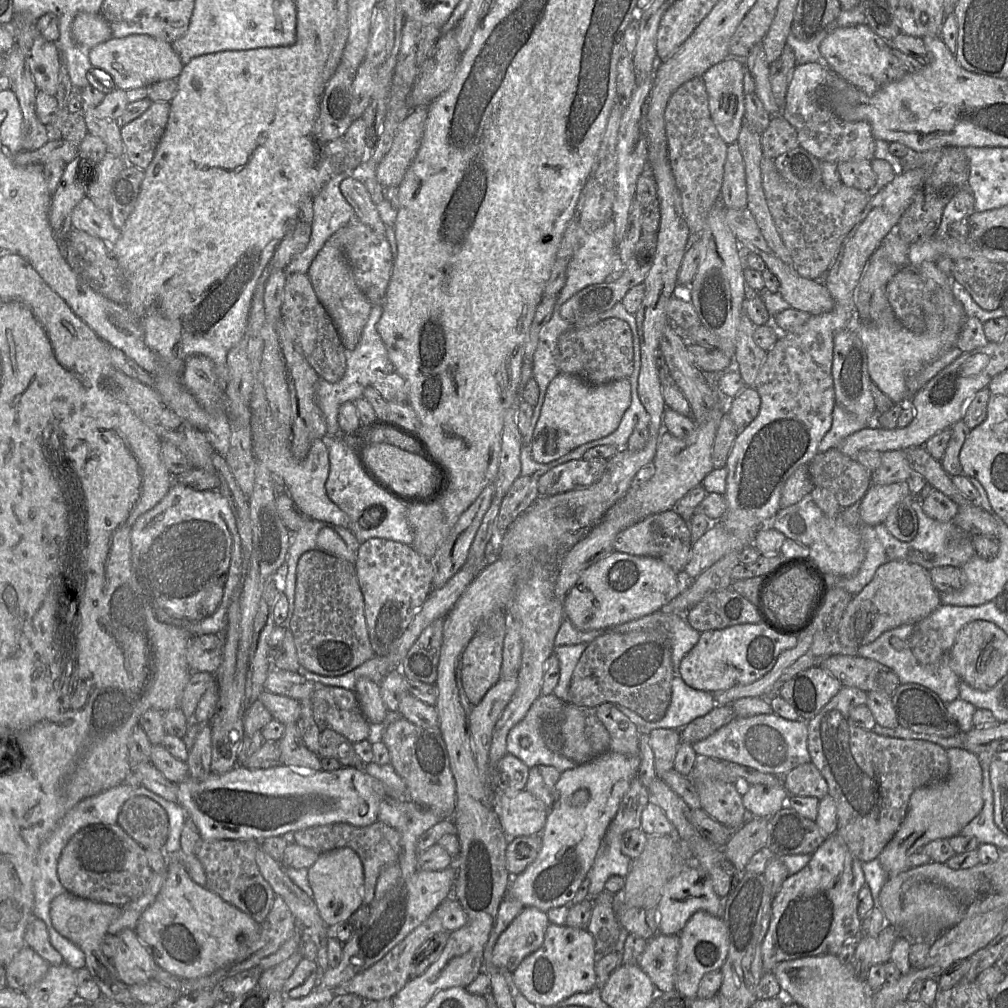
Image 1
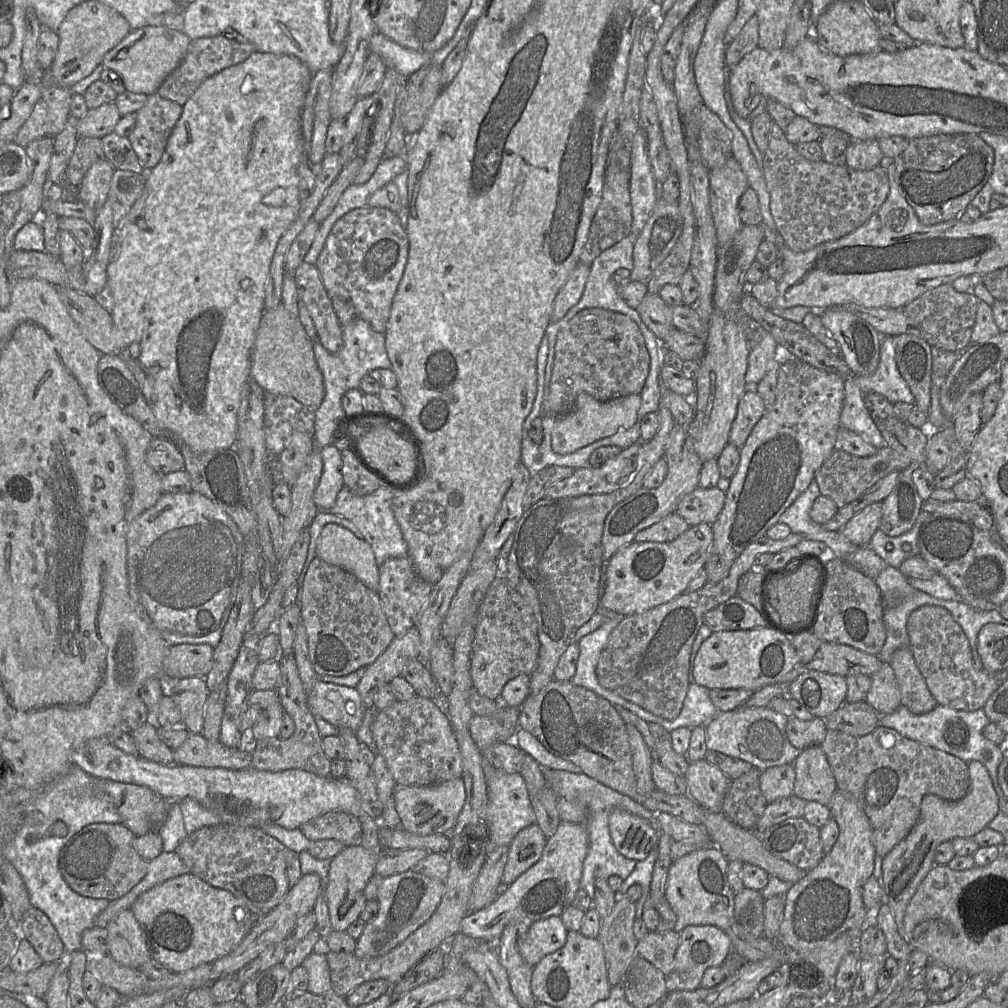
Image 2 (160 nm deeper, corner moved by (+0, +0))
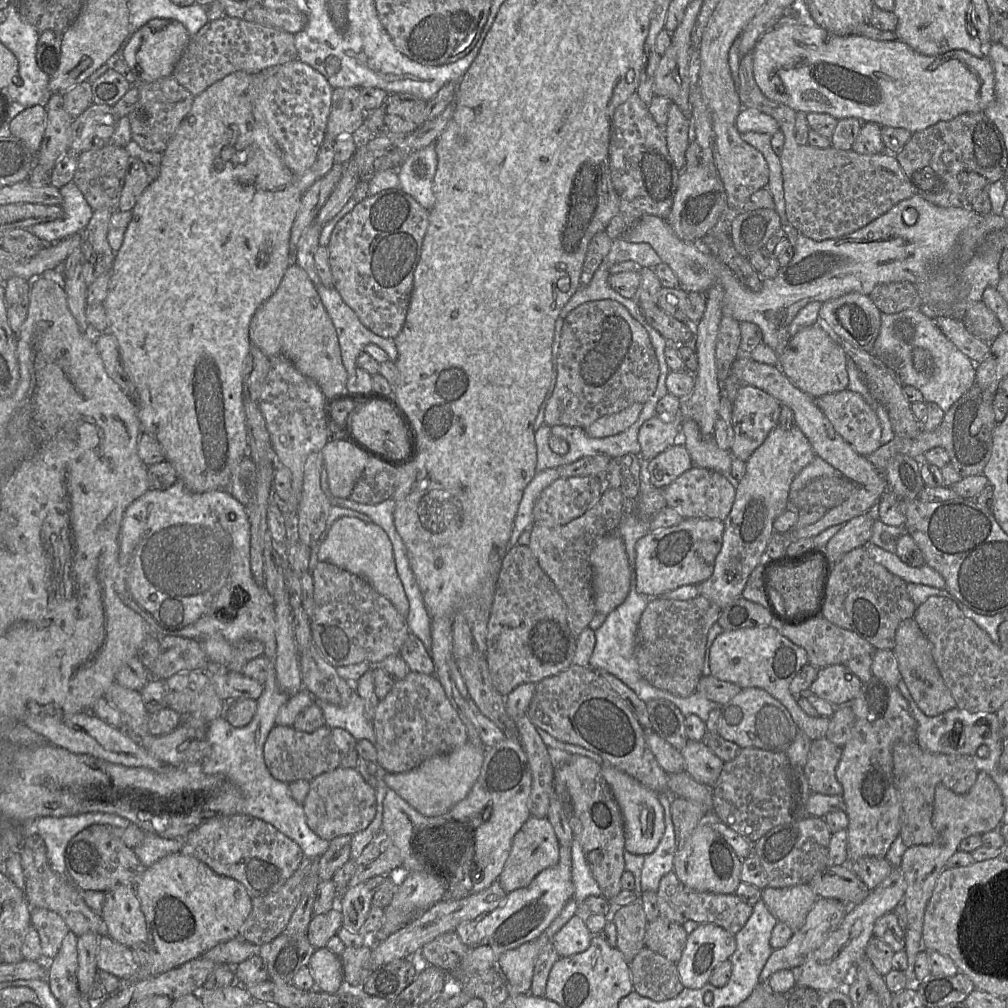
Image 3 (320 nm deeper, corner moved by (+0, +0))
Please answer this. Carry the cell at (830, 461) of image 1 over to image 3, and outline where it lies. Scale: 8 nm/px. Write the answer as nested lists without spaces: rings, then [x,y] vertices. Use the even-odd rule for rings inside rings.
[[[973,384],[946,412],[936,429],[922,430],[914,438],[896,435],[890,442],[882,444],[869,454],[867,459],[879,472],[885,472],[888,465],[899,454],[908,455],[921,463],[926,461],[923,459],[925,452],[933,447],[941,446],[947,451],[950,464],[962,477],[981,475],[991,457],[993,431],[998,424],[993,410],[994,396],[995,394],[984,392],[978,385]]]

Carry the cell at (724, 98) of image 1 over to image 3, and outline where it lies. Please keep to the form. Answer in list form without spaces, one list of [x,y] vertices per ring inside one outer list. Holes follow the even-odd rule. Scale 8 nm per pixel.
[[[786,19],[760,37],[752,52],[753,77],[762,93],[769,99],[785,104],[797,112],[827,113],[837,120],[855,117],[862,122],[875,122],[881,127],[904,128],[912,133],[923,130],[939,121],[950,120],[962,113],[984,111],[995,99],[994,71],[987,57],[977,58],[964,50],[951,50],[941,55],[925,56],[915,52],[900,40],[877,41],[861,35],[839,36],[800,19]]]

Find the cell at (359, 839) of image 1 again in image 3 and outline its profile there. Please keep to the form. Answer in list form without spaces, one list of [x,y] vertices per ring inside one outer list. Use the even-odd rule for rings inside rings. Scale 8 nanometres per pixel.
[[[339,766],[309,781],[309,790],[302,804],[309,828],[320,838],[331,841],[342,835],[354,835],[372,823],[376,815],[376,789],[364,780],[356,768]]]

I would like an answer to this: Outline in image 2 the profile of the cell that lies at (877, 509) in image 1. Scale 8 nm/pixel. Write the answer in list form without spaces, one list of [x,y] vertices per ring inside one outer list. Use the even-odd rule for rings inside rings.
[[[875,502],[856,513],[840,532],[857,546],[868,546],[874,533],[880,527],[882,502]]]

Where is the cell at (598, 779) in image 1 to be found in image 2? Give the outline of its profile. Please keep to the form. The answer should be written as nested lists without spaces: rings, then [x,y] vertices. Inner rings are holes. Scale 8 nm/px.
[[[587,817],[583,821],[572,822],[561,820],[557,831],[547,839],[541,858],[520,875],[496,900],[489,906],[473,913],[468,913],[460,923],[461,933],[491,943],[497,950],[498,940],[508,925],[529,926],[535,921],[560,916],[563,911],[573,905],[573,900],[580,889],[583,872],[583,863],[588,852],[589,839],[587,830]]]

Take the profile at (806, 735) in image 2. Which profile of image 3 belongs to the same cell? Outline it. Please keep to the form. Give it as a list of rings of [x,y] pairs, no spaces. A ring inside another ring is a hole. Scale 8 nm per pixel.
[[[759,626],[724,631],[718,635],[709,649],[708,674],[719,681],[733,683],[742,690],[765,690],[788,710],[798,729],[813,741],[825,737],[830,718],[807,715],[798,706],[796,697],[789,690],[791,681],[807,662],[806,650],[781,635],[776,626]]]

